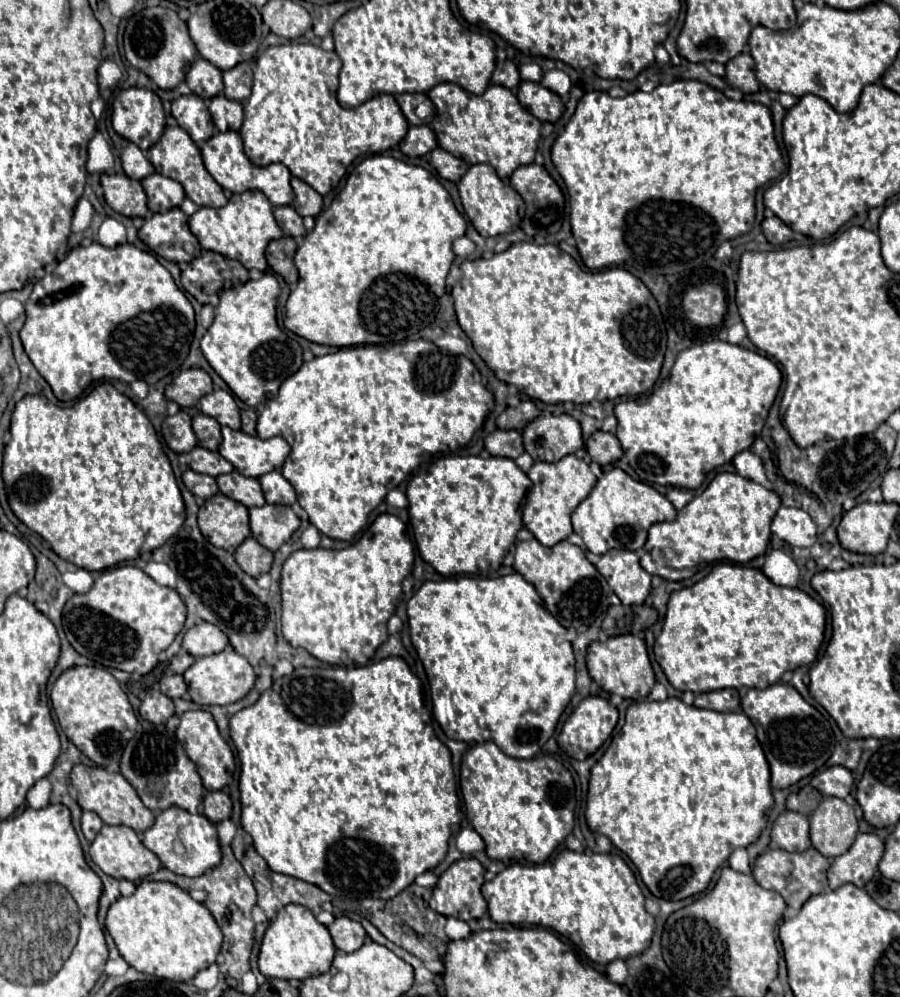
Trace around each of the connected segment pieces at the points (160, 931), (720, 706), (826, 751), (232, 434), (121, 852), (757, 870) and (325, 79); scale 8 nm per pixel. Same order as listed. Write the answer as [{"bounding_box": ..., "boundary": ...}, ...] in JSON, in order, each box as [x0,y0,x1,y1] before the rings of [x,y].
[{"bounding_box":[105,881,223,981],"boundary":[[[143,881],[131,897],[117,899],[107,911],[105,927],[131,967],[171,981],[191,981],[197,971],[215,963],[223,943],[211,911],[169,881]]]},{"bounding_box":[695,689,739,711],"boundary":[[[719,689],[701,693],[695,697],[695,707],[713,709],[713,711],[737,711],[739,709],[739,691],[737,689]]]},{"bounding_box":[741,683,835,789],"boundary":[[[775,683],[767,689],[749,689],[741,699],[743,713],[753,721],[757,739],[765,751],[771,767],[771,785],[785,789],[795,785],[799,779],[819,771],[835,749],[835,735],[829,721],[809,705],[795,687],[787,683]]]},{"bounding_box":[219,427,291,477],"boundary":[[[229,427],[221,429],[223,441],[219,453],[245,477],[261,477],[283,467],[291,447],[283,437],[259,439]]]},{"bounding_box":[89,825,161,881],"boundary":[[[103,825],[103,829],[97,833],[95,841],[91,843],[89,855],[91,855],[93,863],[103,869],[103,873],[107,873],[115,879],[137,881],[137,879],[143,879],[161,869],[159,857],[141,843],[141,839],[137,837],[137,833],[131,827],[125,827],[125,825],[117,825],[117,827]]]},{"bounding_box":[753,847,829,909],"boundary":[[[813,847],[803,851],[803,853],[789,853],[789,851],[783,851],[783,849],[769,849],[767,853],[757,857],[757,861],[753,865],[753,877],[763,889],[777,891],[791,909],[801,909],[801,905],[809,897],[819,895],[827,887],[827,869],[829,869],[829,859],[823,857]]]},{"bounding_box":[241,43,409,195],"boundary":[[[291,43],[281,47],[269,47],[255,61],[253,75],[253,93],[243,103],[245,121],[241,127],[241,137],[245,143],[245,153],[255,165],[283,163],[293,177],[307,181],[321,195],[329,193],[345,175],[347,167],[355,161],[355,157],[365,153],[381,153],[397,145],[409,123],[403,117],[393,95],[377,95],[355,109],[341,109],[337,101],[337,75],[341,69],[341,61],[335,51],[323,51],[313,43]]]}]

